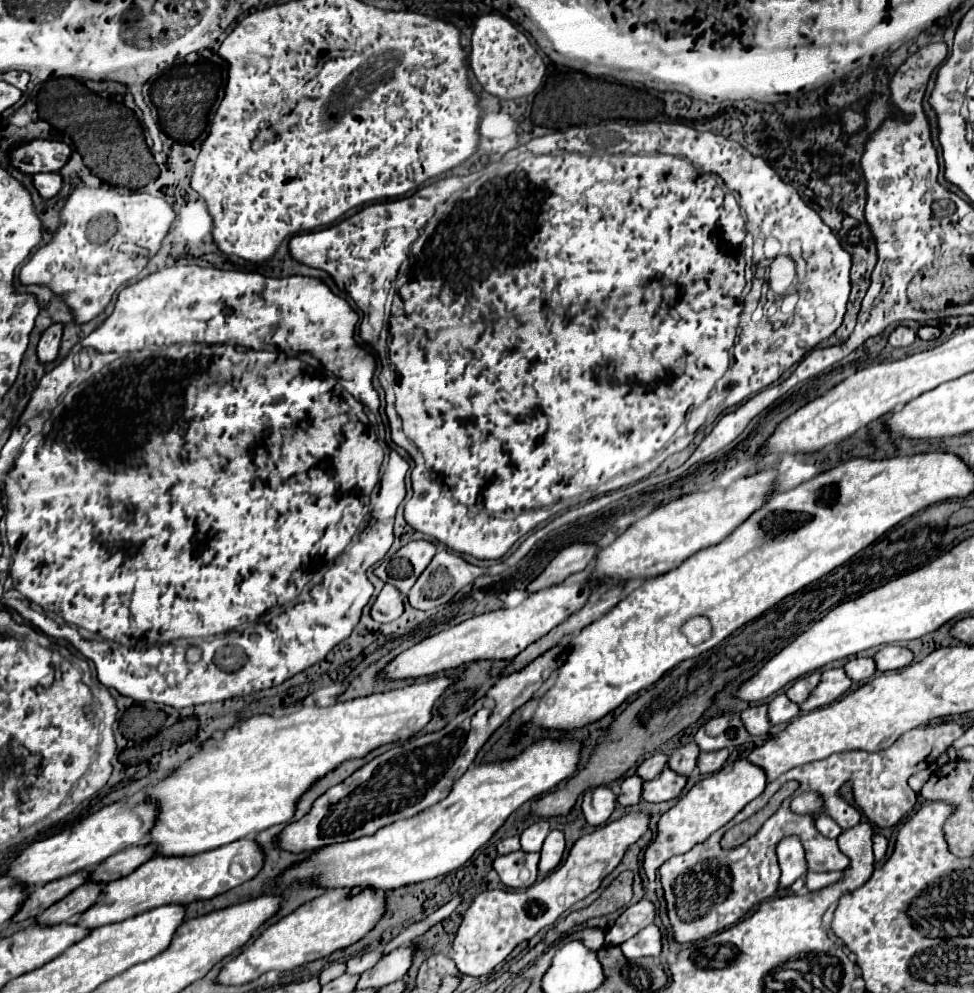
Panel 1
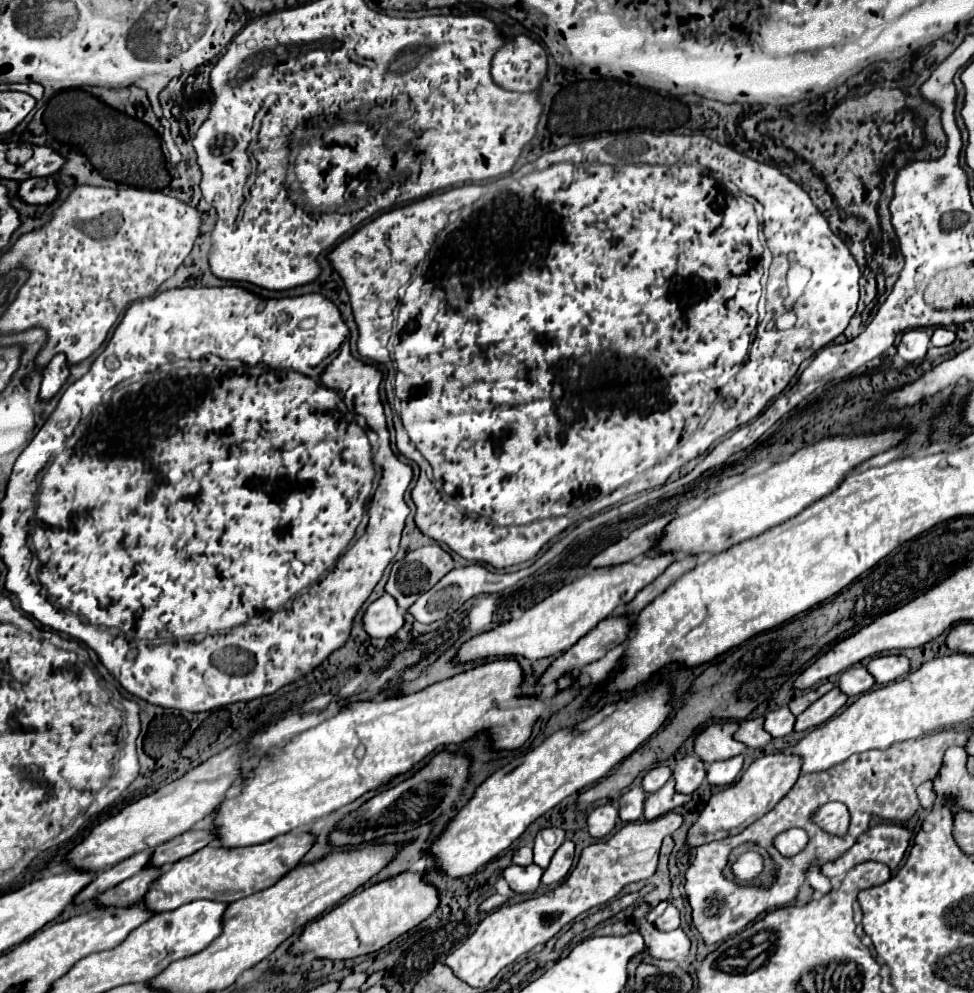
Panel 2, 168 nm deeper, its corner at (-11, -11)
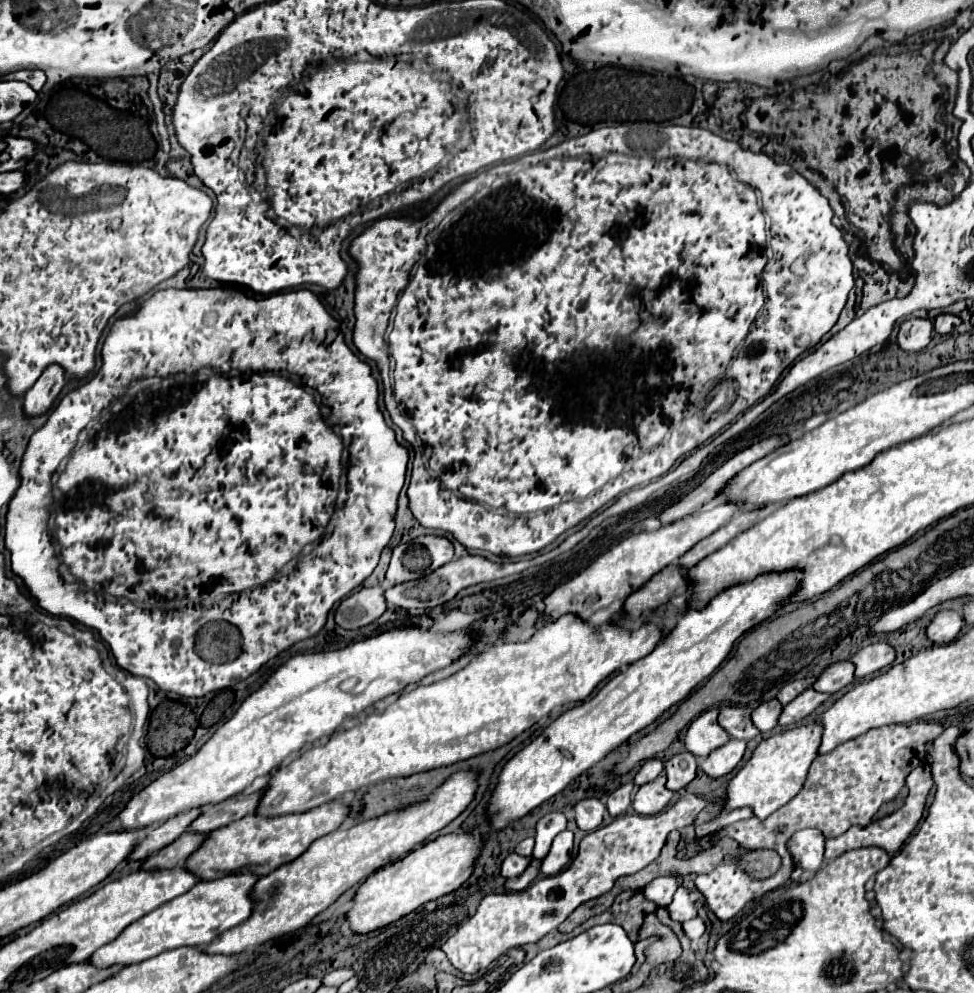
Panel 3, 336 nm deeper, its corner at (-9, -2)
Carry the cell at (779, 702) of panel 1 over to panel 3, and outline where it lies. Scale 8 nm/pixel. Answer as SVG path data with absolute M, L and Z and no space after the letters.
M772 699L772 701L766 701L754 709L752 721L762 733L766 733L778 725L780 713L782 713L782 703L778 699Z

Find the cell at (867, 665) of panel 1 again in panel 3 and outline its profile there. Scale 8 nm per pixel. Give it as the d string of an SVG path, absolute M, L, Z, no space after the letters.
M838 661L834 665L830 665L814 683L816 691L824 691L824 693L836 693L842 687L846 687L848 683L854 681L854 663L850 661Z

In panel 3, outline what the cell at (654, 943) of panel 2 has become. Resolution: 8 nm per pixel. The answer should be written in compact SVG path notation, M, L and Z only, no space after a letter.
M690 919L690 921L686 921L686 923L682 923L682 929L684 929L684 933L686 933L686 937L690 939L690 941L694 941L694 939L698 939L704 931L706 931L706 925L704 925L704 921L702 919Z

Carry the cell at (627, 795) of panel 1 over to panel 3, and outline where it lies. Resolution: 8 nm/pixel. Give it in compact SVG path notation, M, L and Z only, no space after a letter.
M626 783L622 787L618 787L614 793L610 793L608 797L608 813L612 817L618 817L622 813L626 813L632 805L632 791L634 791L634 783Z

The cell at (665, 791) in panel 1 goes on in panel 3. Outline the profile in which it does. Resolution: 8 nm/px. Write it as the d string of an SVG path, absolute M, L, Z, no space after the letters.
M662 773L648 785L638 787L632 807L640 815L654 815L654 813L660 813L672 801L672 797L674 797L674 791L666 787L666 773Z

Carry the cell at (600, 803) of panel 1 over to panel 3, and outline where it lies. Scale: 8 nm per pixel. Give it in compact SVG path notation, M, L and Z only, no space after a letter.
M582 799L574 807L576 811L576 823L584 831L594 831L602 825L606 805L600 799Z

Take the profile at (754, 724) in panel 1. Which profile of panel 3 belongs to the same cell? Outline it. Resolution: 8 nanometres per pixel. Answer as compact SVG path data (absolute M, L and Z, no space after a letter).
M722 705L718 721L734 739L750 741L752 737L756 737L760 733L752 723L750 713L752 713L750 707L728 707L728 705Z

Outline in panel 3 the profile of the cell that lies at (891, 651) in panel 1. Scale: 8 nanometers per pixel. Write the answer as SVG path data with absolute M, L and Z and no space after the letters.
M872 643L864 649L860 649L850 661L856 665L856 677L866 677L870 673L876 673L888 665L892 665L896 659L896 651L888 643Z

